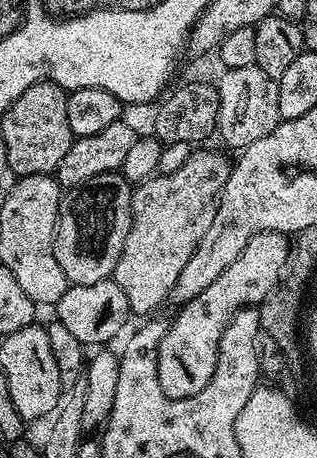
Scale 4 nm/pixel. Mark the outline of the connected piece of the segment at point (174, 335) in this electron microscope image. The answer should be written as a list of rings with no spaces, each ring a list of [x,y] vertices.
[[[259,233],[254,235],[254,239],[250,239],[250,243],[246,243],[246,247],[242,247],[242,255],[238,255],[238,259],[234,259],[234,263],[230,263],[230,267],[226,267],[226,271],[222,271],[222,275],[218,279],[214,279],[214,283],[210,283],[210,287],[206,287],[206,291],[202,291],[202,295],[179,306],[177,313],[180,314],[173,319],[172,325],[170,321],[165,328],[162,343],[158,347],[158,363],[156,364],[158,383],[162,383],[162,391],[166,391],[166,395],[170,395],[174,399],[186,399],[198,395],[198,391],[202,391],[202,387],[206,387],[206,383],[210,383],[210,379],[214,375],[214,367],[218,363],[220,340],[230,319],[242,308],[259,306],[260,302],[280,284],[289,256],[290,241],[285,234]]]

